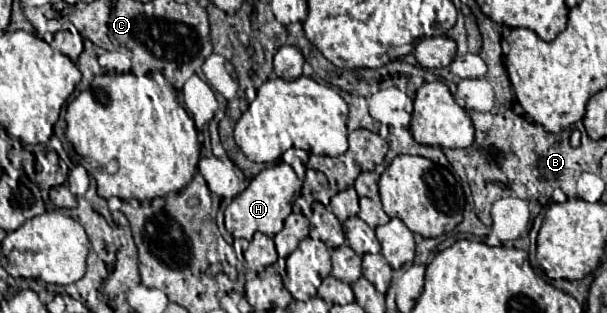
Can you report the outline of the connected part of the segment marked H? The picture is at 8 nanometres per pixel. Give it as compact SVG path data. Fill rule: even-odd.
M278 162L276 166L262 170L248 184L248 188L242 194L238 194L232 200L232 204L226 208L226 212L224 212L226 230L234 238L246 238L246 240L250 240L254 236L254 232L262 232L266 236L278 234L282 230L286 216L292 212L292 204L300 192L300 186L302 186L302 180L298 180L294 170L286 162Z

